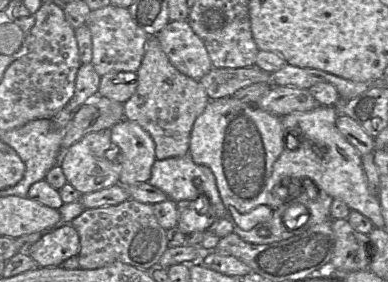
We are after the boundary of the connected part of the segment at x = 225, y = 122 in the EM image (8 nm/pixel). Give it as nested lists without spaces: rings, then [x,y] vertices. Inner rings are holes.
[[[233,96],[211,100],[194,123],[189,156],[196,164],[211,169],[226,207],[227,217],[233,224],[233,232],[249,243],[270,244],[285,240],[331,218],[333,198],[324,191],[320,190],[315,195],[315,192],[303,190],[297,199],[285,203],[277,197],[277,193],[274,194],[275,185],[268,189],[274,163],[284,148],[281,117]],[[296,202],[309,208],[308,221],[305,223],[307,225],[301,229],[288,229],[283,215],[289,207],[296,207]]]

